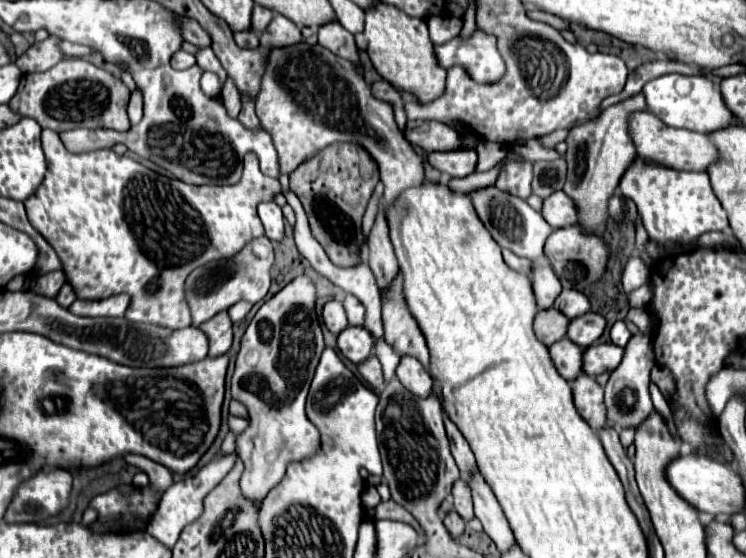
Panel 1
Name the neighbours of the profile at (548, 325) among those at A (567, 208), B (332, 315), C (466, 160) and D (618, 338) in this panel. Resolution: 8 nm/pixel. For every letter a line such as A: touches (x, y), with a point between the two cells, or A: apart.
A: apart
B: apart
C: apart
D: apart

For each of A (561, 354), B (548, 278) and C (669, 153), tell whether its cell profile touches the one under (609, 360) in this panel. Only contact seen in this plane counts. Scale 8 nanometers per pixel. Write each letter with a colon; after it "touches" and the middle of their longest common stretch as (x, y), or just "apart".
A: touches (582, 360)
B: apart
C: apart

